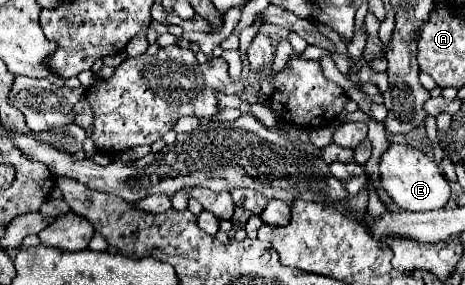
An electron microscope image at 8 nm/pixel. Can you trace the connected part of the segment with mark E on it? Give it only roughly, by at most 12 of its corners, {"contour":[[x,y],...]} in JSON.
{"contour":[[393,143],[381,187],[403,211],[449,201],[449,181],[423,151]]}

